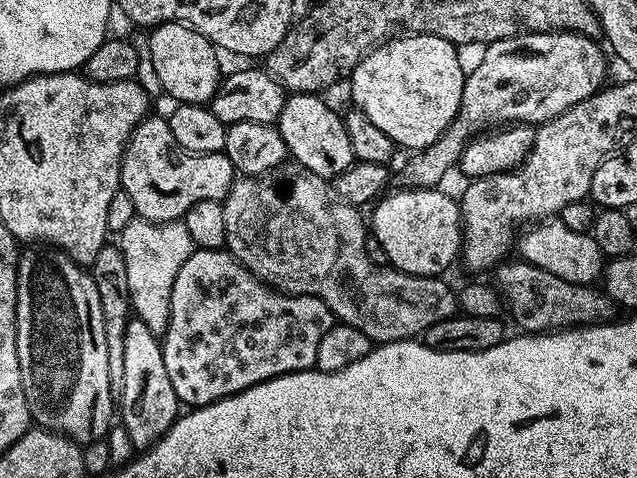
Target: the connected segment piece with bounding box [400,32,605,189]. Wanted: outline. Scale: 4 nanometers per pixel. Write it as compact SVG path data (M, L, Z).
M526 32L522 36L511 36L487 45L483 49L484 57L476 64L476 69L469 71L464 78L462 102L458 114L430 146L413 151L412 156L400 168L400 180L405 189L436 188L444 180L444 175L460 163L462 150L481 134L497 126L515 126L527 124L539 126L555 116L562 115L578 102L590 98L600 91L604 80L605 49L596 45L597 41L590 36L580 36L577 32Z

